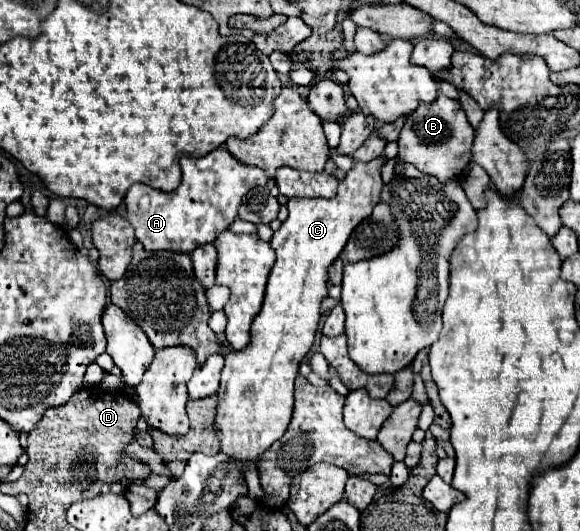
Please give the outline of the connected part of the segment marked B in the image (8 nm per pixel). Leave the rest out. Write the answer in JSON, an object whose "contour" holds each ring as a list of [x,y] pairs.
{"contour":[[[439,94],[439,98],[433,104],[421,104],[407,120],[405,126],[401,130],[401,136],[397,140],[399,144],[399,160],[395,166],[399,164],[413,164],[417,170],[439,178],[443,184],[447,184],[447,180],[459,180],[463,176],[465,166],[471,162],[471,144],[475,138],[475,130],[471,128],[471,124],[467,122],[467,116],[461,108],[461,104],[457,100],[451,100],[443,94]]]}

